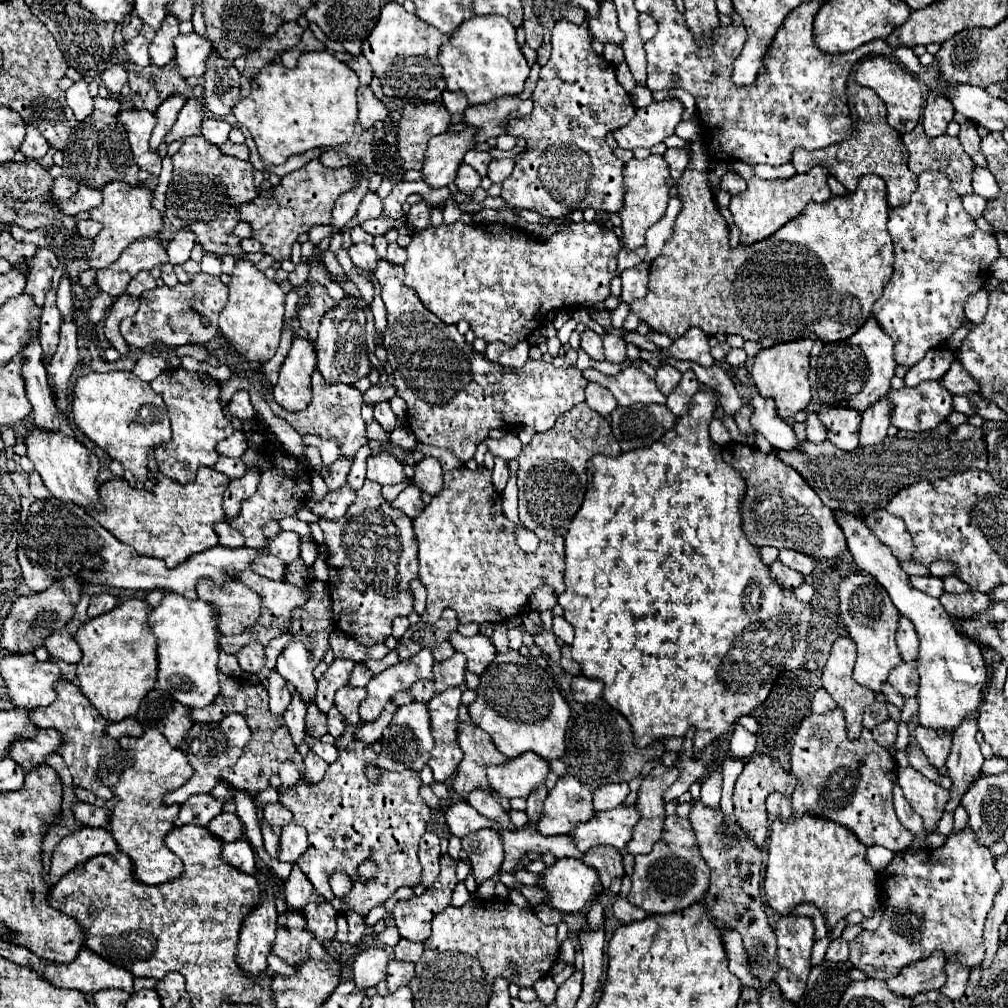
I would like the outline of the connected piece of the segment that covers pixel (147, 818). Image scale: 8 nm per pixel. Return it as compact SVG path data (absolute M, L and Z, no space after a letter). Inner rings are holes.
M146 730L140 738L120 738L122 754L108 754L100 760L96 776L102 786L110 788L118 796L118 804L110 812L110 832L118 844L118 850L126 854L132 862L132 872L136 882L156 886L172 880L182 870L182 862L164 848L164 834L172 830L178 806L164 806L162 798L168 790L182 786L192 776L192 766L178 748L168 746L166 738L158 730Z

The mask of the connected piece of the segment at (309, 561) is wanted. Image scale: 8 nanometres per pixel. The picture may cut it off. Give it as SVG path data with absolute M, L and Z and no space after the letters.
M300 538L300 560L304 562L304 566L312 566L314 560L318 556L318 548L314 544L312 538Z

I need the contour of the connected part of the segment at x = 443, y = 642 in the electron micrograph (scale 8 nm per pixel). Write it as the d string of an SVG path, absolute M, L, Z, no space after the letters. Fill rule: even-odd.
M442 614L442 618L436 624L424 624L424 622L412 624L398 642L398 658L406 660L422 648L430 648L436 662L450 658L454 654L448 642L448 630L446 630L452 620L450 616L454 614Z

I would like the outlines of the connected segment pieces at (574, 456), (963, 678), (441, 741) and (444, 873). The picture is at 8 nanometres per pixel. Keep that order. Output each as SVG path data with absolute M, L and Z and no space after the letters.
M584 402L576 404L572 410L568 410L566 414L562 414L556 424L548 430L548 432L538 432L534 434L534 438L530 440L530 444L526 444L518 456L518 504L520 504L520 522L530 528L540 540L544 542L554 542L556 536L566 536L572 518L576 516L576 512L582 506L584 494L586 494L586 464L592 456L596 454L606 454L606 456L618 456L620 444L616 442L608 420L600 414L596 414L592 408L588 408Z
M834 510L834 518L848 540L848 550L852 552L856 566L868 572L870 576L874 576L890 594L900 614L910 618L916 626L916 632L920 636L920 654L918 654L920 684L918 684L918 696L916 696L920 704L920 710L918 710L920 726L936 730L936 732L954 734L954 730L970 714L978 712L978 706L980 706L980 690L986 684L986 664L984 664L980 648L970 638L960 634L954 620L942 608L938 598L932 598L910 586L908 574L900 568L898 560L890 554L888 546L884 546L872 534L872 530L868 530L868 526L864 524L860 516Z
M448 688L442 694L434 694L428 702L430 728L436 746L430 752L428 766L434 774L434 782L448 782L456 774L462 760L462 750L456 742L456 722L460 706L460 688Z
M442 856L440 876L422 896L396 902L392 916L402 938L410 942L424 942L430 934L430 920L442 912L452 898L456 886L456 860Z

